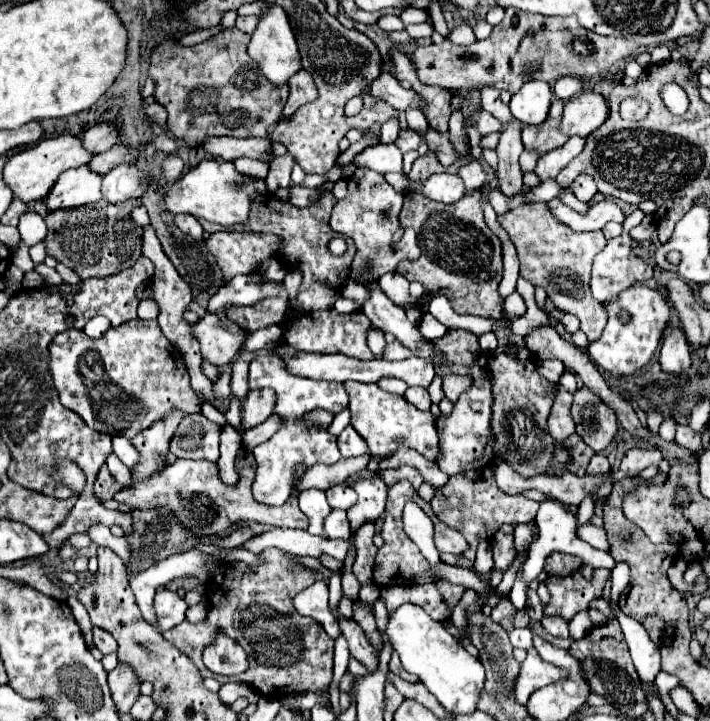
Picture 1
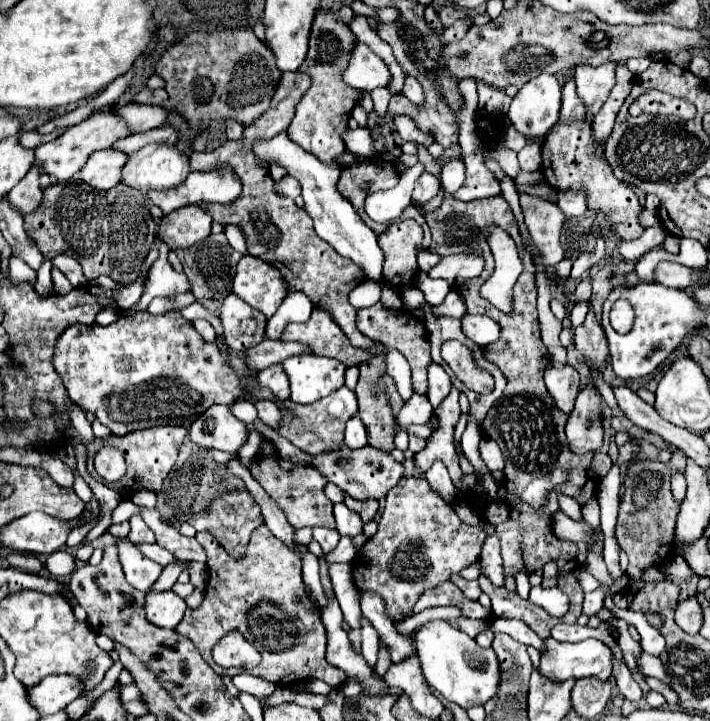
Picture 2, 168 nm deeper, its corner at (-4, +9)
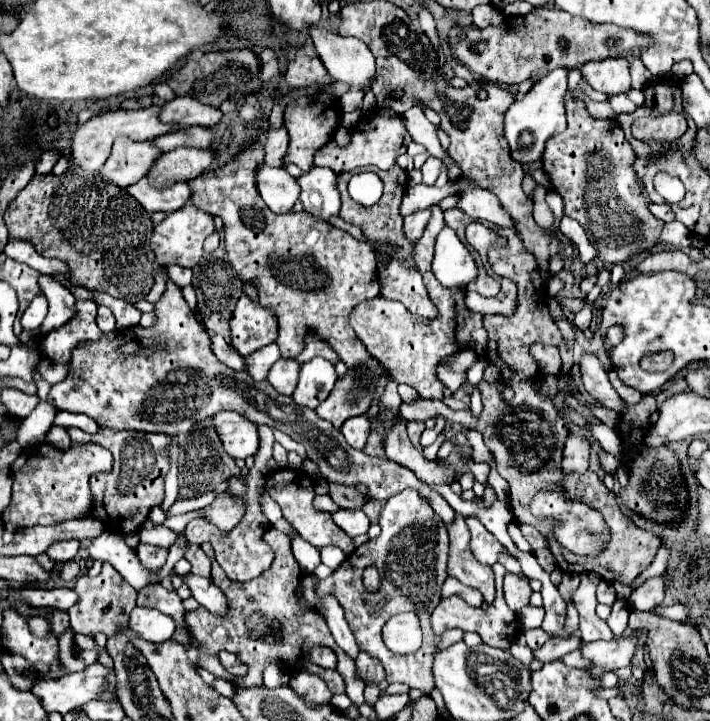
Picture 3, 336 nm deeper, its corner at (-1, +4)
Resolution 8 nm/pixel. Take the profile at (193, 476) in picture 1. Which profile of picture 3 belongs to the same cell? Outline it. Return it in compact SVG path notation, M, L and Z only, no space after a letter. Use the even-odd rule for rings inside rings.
M277 470L273 474L267 476L267 492L269 496L281 506L281 512L283 512L283 518L299 532L299 536L303 540L307 540L309 544L313 544L315 548L323 548L323 546L339 546L345 554L353 554L355 552L355 544L353 544L353 538L349 538L337 524L333 524L331 520L331 514L327 512L319 512L313 508L313 498L315 498L315 492L313 492L313 478L305 476L301 470Z

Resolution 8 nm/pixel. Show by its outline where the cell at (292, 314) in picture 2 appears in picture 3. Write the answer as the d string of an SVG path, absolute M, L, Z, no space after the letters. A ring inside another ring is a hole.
M269 344L269 346L245 356L245 370L255 382L263 382L267 378L269 368L273 366L273 362L277 362L277 358L281 358L277 344Z

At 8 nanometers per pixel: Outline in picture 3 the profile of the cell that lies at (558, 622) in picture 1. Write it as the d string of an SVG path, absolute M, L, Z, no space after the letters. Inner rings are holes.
M571 636L571 638L567 638L567 640L559 640L559 638L555 640L555 638L551 638L551 640L547 640L541 648L533 650L533 658L535 658L535 660L541 660L543 664L549 664L549 662L559 660L559 658L565 656L567 652L579 648L579 644L581 644L581 640L579 640L577 636Z

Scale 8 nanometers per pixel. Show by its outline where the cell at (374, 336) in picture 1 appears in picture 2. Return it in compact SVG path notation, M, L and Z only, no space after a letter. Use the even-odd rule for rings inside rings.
M388 349L388 351L386 351L386 359L384 359L384 363L386 363L386 373L394 379L400 397L402 397L404 401L408 401L408 399L412 397L412 393L414 393L408 361L402 357L400 351L396 351L396 349Z

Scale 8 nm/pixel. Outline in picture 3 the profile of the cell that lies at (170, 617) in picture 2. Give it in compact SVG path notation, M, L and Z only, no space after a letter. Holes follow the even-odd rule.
M135 608L129 618L129 626L139 638L145 638L147 642L165 642L173 636L175 622L167 614L161 614L159 610L147 610L147 608Z

